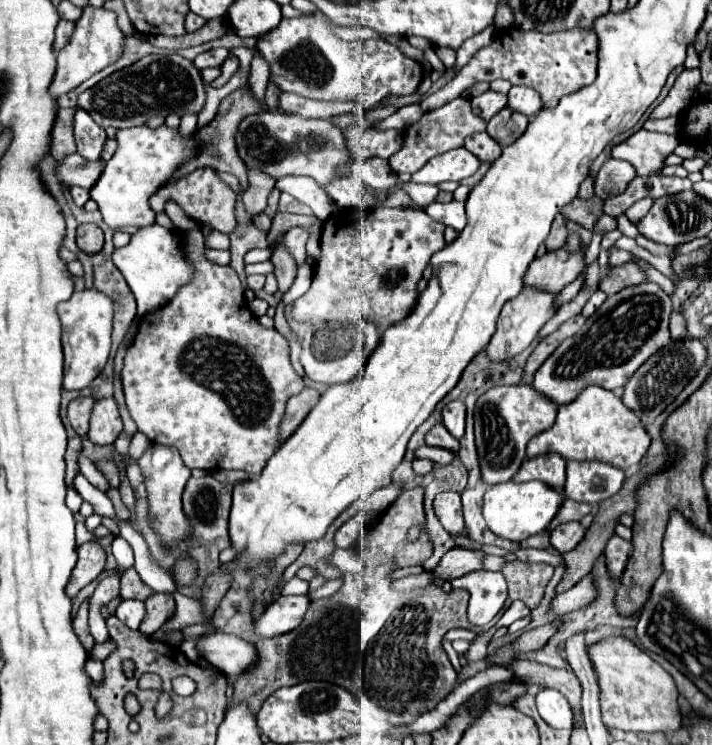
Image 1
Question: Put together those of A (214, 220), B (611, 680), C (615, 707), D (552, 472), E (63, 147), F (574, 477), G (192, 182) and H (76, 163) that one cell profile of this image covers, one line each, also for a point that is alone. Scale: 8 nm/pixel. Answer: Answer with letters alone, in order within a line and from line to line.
A G
B C
D
E
F
H

